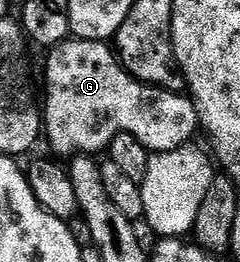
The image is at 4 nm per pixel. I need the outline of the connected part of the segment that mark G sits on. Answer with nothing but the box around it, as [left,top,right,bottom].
[42,37,198,157]

